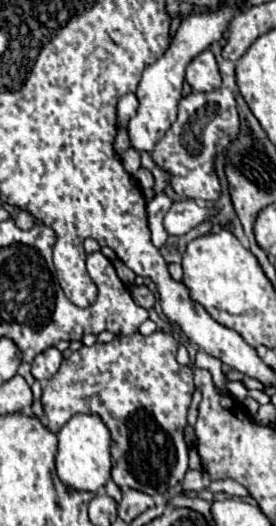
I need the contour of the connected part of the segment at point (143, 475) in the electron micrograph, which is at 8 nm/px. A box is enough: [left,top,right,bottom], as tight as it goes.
[41,330,195,496]

